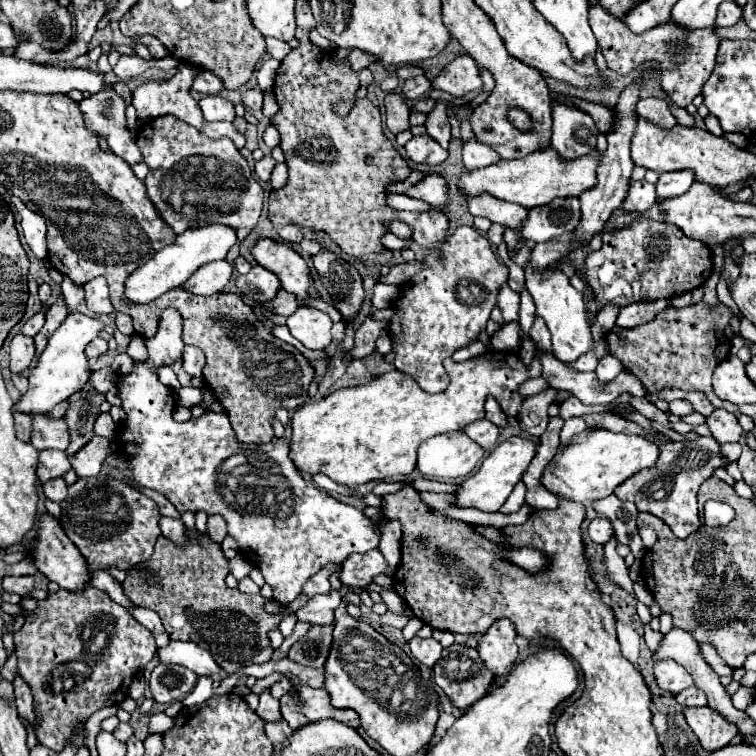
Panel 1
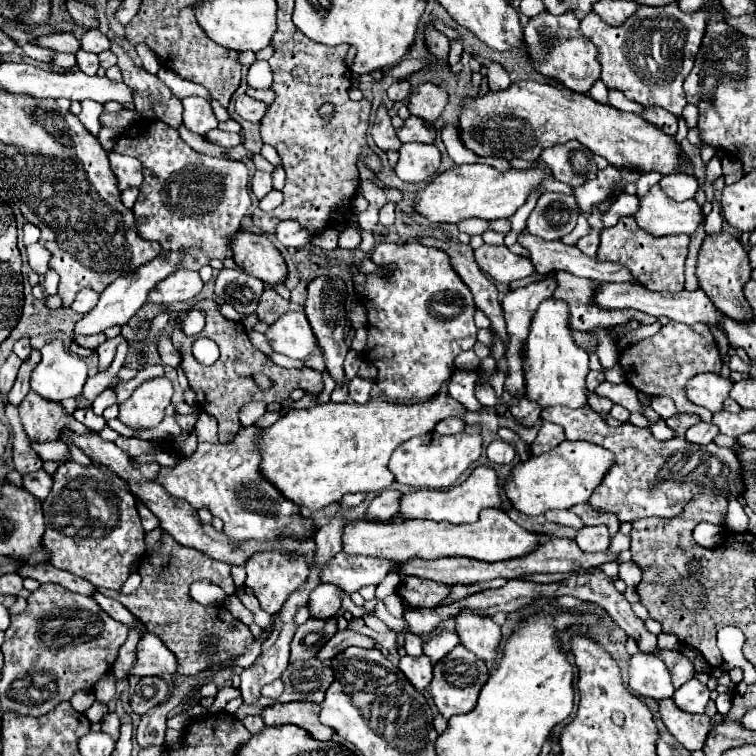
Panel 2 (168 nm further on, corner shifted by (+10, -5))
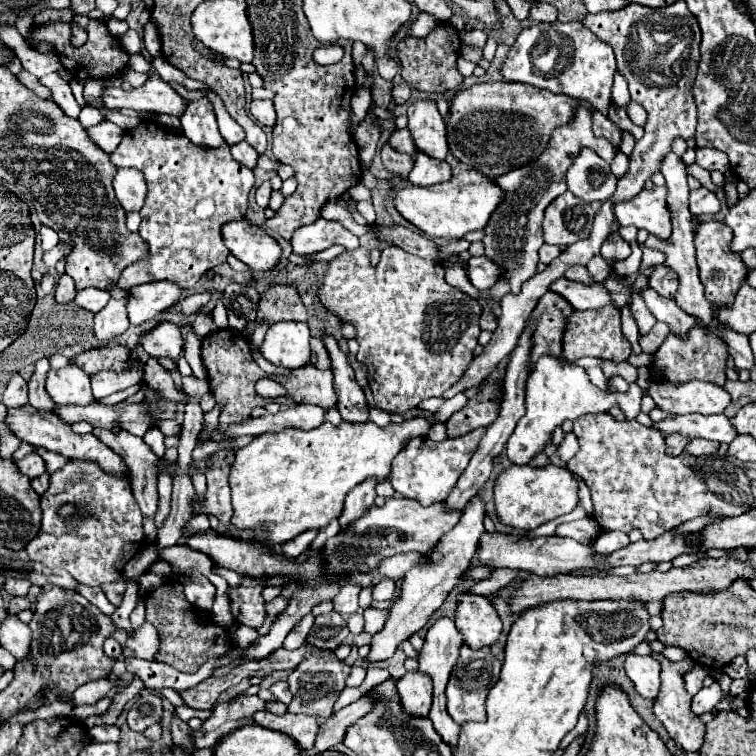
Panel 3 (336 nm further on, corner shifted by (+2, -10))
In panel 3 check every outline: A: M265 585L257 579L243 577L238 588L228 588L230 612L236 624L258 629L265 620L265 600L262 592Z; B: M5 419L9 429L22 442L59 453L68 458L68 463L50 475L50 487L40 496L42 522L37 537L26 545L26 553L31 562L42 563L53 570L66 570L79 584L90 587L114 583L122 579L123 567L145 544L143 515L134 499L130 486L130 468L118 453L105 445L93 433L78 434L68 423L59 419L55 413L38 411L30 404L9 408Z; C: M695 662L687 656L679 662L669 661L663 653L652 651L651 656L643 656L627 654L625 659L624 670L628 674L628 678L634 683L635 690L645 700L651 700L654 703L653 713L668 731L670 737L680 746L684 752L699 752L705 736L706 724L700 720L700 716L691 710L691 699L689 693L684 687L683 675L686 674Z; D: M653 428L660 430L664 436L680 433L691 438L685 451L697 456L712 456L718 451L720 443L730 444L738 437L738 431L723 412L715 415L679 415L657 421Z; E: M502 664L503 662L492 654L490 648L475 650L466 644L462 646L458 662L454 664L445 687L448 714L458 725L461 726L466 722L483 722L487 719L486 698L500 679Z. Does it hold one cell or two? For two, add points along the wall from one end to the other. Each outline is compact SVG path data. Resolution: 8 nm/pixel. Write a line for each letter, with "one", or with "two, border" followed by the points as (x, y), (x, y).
A: one
B: two, border (69, 460), (80, 458), (95, 462), (111, 476), (123, 478), (129, 482)
C: two, border (650, 656), (657, 662), (660, 668), (659, 690), (657, 697), (652, 701)
D: two, border (691, 438), (699, 436), (720, 442)
E: one

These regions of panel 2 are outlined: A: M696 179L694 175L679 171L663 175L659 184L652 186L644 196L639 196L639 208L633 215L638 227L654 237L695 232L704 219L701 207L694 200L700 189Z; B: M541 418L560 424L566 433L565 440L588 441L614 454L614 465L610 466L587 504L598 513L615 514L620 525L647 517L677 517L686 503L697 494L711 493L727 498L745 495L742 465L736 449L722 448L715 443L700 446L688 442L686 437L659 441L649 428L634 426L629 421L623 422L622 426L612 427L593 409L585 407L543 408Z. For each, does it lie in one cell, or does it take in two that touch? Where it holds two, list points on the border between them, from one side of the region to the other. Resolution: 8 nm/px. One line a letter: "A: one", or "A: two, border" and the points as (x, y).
A: two, border (659, 184), (669, 197), (677, 201), (693, 199)
B: one

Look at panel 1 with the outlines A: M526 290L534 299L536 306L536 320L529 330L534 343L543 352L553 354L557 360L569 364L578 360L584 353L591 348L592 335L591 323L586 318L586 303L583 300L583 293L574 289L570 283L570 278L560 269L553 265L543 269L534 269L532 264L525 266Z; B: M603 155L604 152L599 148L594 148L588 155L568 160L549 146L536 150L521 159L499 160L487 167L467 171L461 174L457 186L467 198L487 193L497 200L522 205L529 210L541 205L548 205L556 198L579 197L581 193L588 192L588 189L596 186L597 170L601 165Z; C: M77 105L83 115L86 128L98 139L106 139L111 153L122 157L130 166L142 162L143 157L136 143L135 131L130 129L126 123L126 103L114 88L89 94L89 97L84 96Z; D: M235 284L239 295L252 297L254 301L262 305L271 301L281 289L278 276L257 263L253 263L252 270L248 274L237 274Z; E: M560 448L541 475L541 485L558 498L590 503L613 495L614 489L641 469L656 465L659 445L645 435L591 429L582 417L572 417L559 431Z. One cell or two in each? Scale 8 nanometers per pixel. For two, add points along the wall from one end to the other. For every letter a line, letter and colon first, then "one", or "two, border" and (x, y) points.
A: two, border (537, 316), (547, 327), (553, 353)
B: one
C: one
D: one
E: two, border (589, 428), (577, 434), (565, 446), (560, 447)

